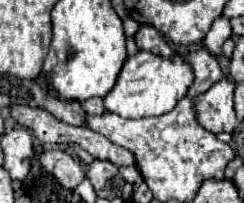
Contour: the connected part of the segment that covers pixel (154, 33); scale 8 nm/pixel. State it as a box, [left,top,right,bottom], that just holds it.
[135,25,175,57]

